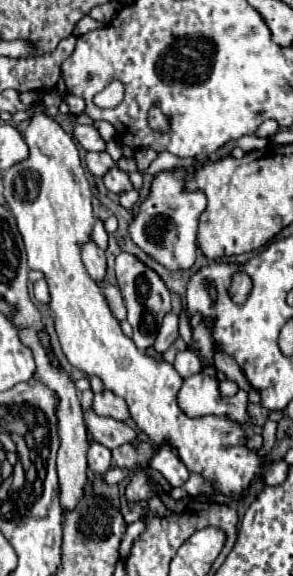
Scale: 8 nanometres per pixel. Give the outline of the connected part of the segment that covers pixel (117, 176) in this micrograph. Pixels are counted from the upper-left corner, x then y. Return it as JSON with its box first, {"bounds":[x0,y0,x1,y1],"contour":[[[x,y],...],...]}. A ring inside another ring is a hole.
{"bounds":[103,167,133,193],"contour":[[[111,167],[105,175],[103,175],[103,185],[111,191],[111,193],[121,193],[121,191],[129,191],[133,189],[129,175],[125,171],[121,171],[119,167]]]}

